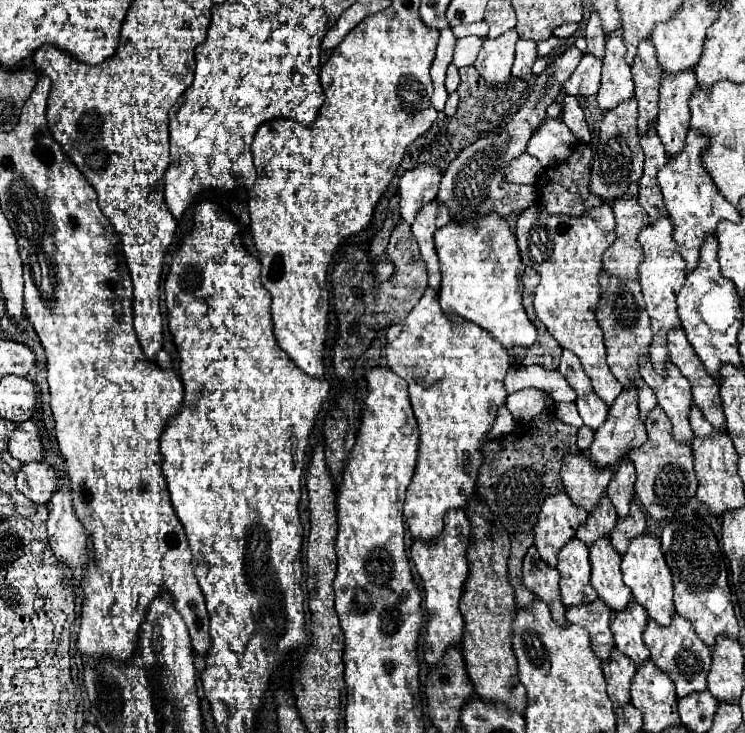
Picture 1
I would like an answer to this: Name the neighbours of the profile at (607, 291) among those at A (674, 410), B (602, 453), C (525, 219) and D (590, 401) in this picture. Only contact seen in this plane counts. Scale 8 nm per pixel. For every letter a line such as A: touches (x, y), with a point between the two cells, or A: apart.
A: touches (646, 382)
B: touches (637, 403)
C: touches (603, 335)
D: apart

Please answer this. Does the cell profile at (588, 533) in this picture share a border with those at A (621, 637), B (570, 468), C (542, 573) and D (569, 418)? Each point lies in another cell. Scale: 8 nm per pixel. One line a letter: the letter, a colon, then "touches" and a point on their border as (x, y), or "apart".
A: apart
B: touches (597, 505)
C: apart
D: apart

